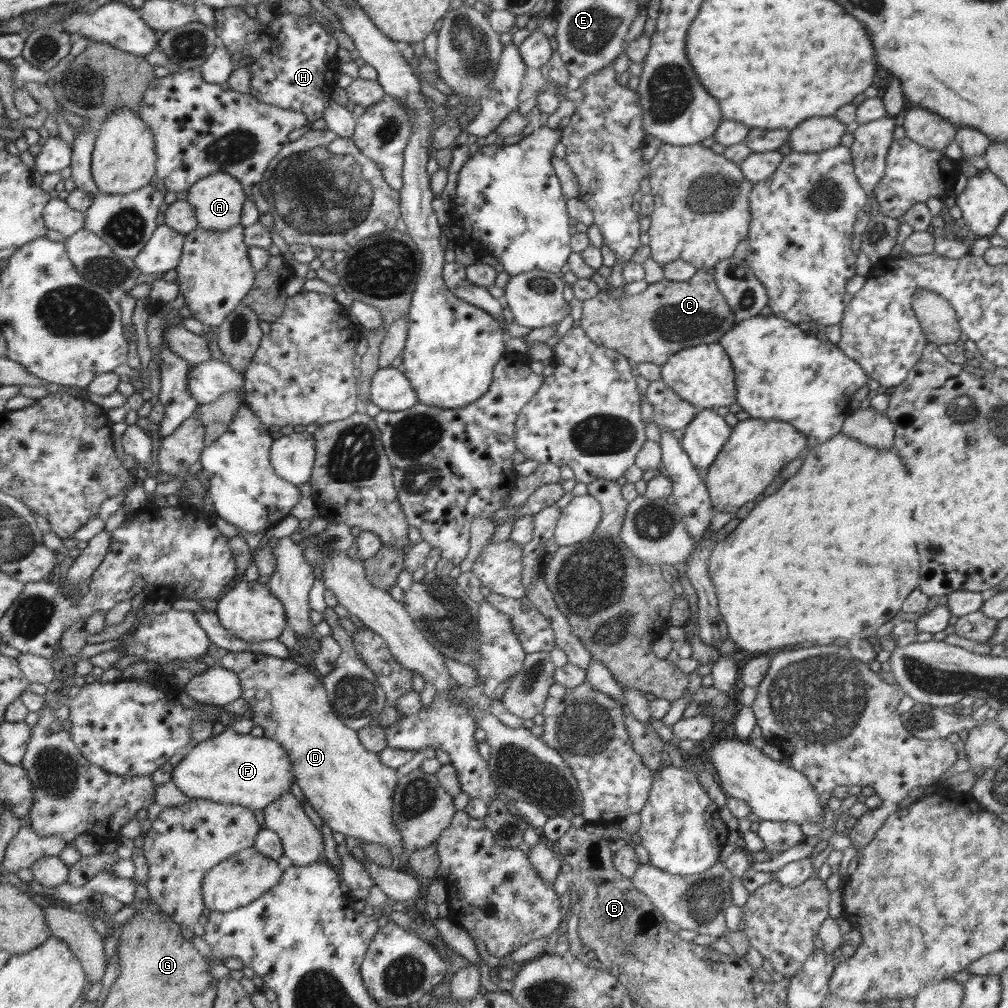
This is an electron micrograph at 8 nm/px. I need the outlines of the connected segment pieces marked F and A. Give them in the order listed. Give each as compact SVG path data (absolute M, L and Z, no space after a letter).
M229 726L219 735L207 738L204 742L196 744L188 752L178 755L171 771L171 779L174 784L190 798L206 798L220 804L236 804L252 809L262 809L273 800L290 790L290 784L295 781L292 772L290 758L284 751L284 747L269 738L241 735L233 731Z
M222 172L196 182L186 198L194 208L198 227L206 230L228 230L239 224L246 200L242 185Z

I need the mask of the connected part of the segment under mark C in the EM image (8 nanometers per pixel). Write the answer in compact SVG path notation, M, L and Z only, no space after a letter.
M713 268L698 269L694 276L685 282L663 279L648 284L646 290L632 296L626 294L612 298L609 291L600 291L596 296L583 301L582 316L579 320L579 327L584 329L594 344L618 351L631 364L653 362L658 366L664 364L670 355L679 350L701 344L718 343L719 338L738 323L735 322L735 314L730 310L724 295L718 290Z

